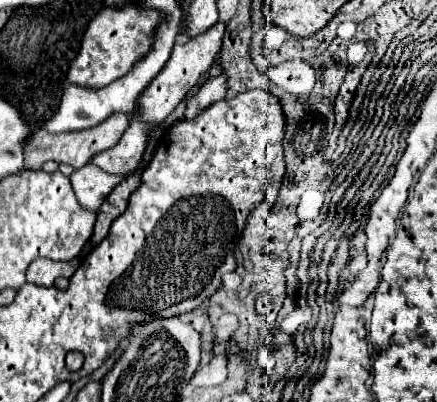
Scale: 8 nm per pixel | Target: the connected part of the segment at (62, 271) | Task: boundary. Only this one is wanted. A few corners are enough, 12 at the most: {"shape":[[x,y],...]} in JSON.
{"shape":[[38,258],[28,266],[28,282],[52,286],[56,278],[72,278],[76,260]]}

